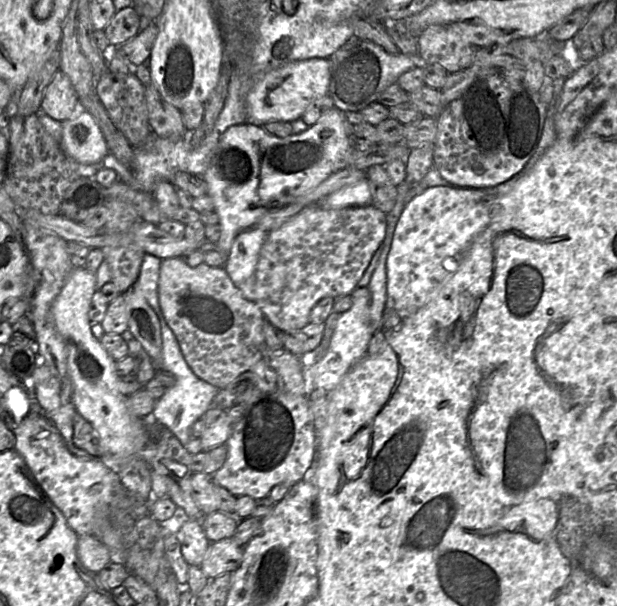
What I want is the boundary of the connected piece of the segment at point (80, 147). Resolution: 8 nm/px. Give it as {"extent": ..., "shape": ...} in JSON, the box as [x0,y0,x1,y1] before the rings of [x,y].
{"extent":[62,108,109,164],"shape":[[[79,108],[62,123],[65,151],[71,158],[83,164],[104,160],[109,153],[107,143],[99,124],[88,111]]]}

